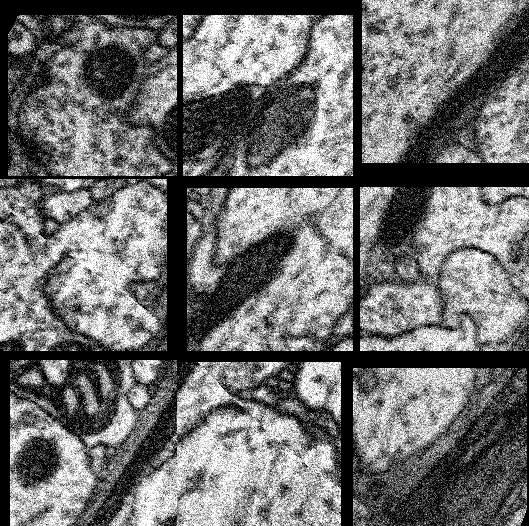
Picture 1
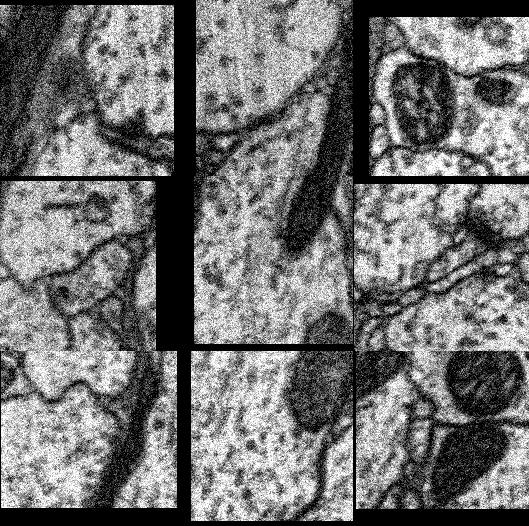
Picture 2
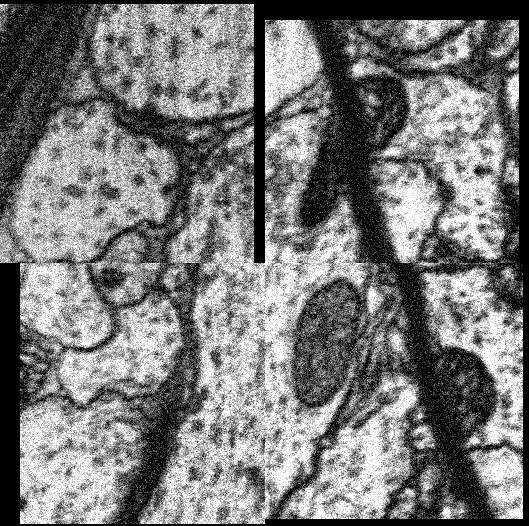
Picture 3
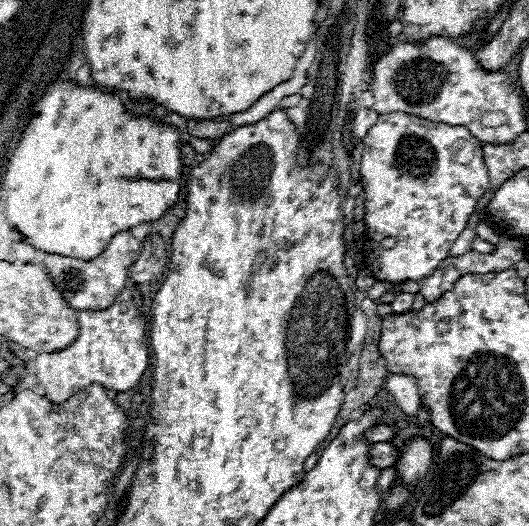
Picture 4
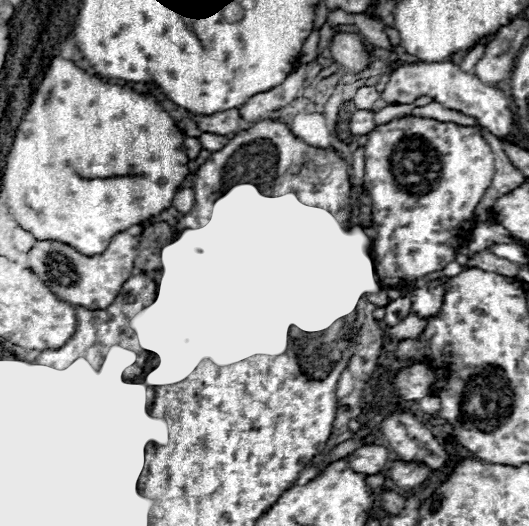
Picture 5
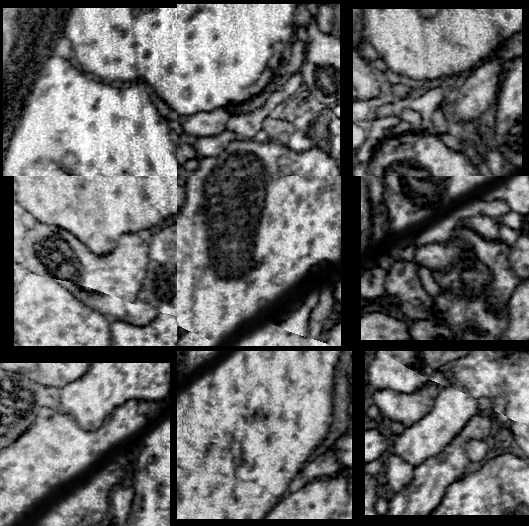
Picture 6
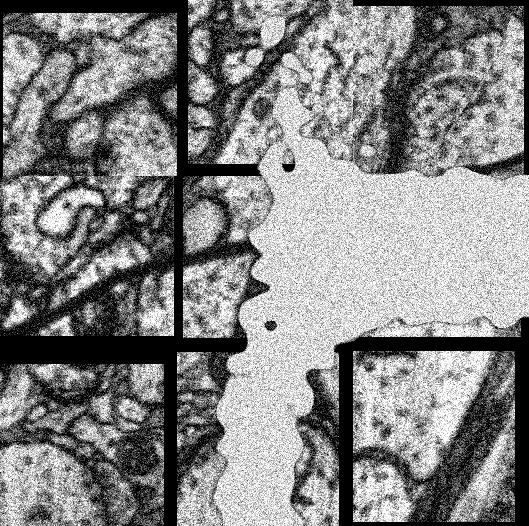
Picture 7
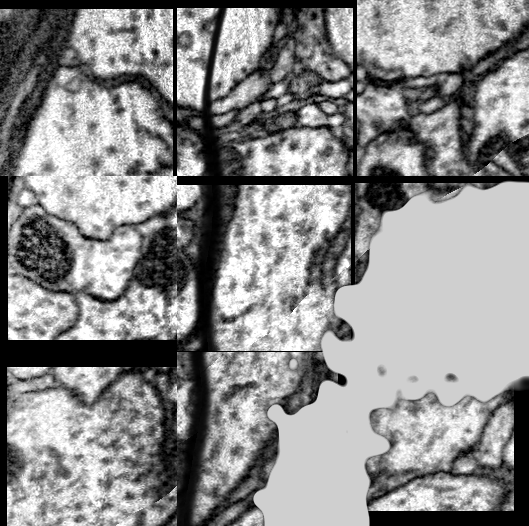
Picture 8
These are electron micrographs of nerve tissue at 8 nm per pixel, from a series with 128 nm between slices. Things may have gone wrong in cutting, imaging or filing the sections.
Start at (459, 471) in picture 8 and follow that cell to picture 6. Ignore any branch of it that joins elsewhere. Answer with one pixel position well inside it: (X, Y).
(477, 450)

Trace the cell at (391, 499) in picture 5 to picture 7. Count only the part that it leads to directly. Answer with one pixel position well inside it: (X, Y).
(200, 47)

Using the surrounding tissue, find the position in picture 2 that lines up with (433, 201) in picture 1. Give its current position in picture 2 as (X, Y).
(128, 369)

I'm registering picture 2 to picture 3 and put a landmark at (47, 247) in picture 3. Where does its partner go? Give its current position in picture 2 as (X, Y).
(28, 254)

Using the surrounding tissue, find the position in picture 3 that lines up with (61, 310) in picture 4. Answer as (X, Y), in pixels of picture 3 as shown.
(92, 303)

